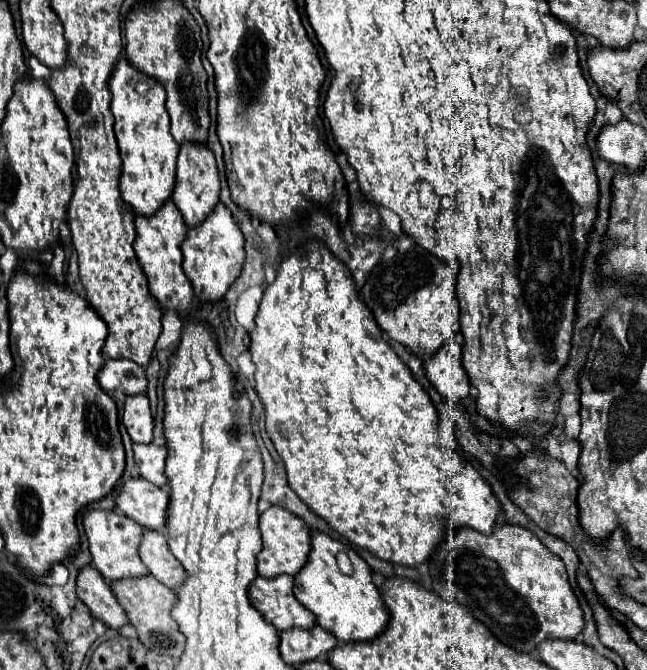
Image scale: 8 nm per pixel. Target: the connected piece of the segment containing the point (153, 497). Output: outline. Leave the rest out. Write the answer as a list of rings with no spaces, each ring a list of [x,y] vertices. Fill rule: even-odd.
[[[132,478],[128,480],[118,498],[118,510],[138,522],[144,530],[166,530],[166,500],[168,500],[168,490],[158,488],[150,484],[144,478]]]

